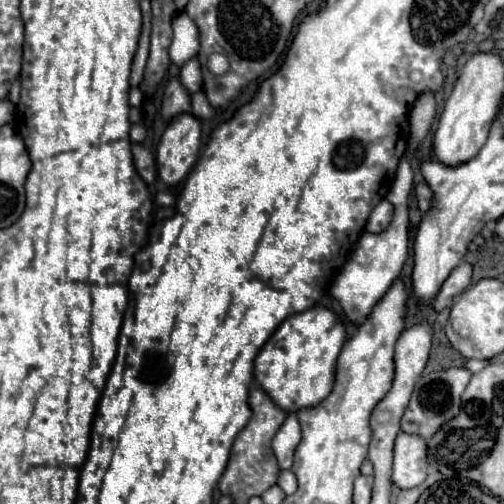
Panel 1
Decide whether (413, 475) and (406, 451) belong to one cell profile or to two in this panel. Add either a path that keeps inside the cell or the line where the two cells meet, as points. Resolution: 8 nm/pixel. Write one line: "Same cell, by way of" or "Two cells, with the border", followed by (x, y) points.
Same cell, by way of (401, 462)

